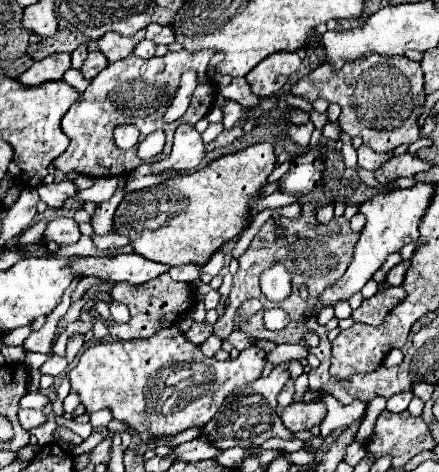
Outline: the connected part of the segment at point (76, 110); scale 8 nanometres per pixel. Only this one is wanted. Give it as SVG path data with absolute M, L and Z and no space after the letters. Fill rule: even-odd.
M202 50L202 52L166 52L164 56L154 56L154 58L136 58L128 56L122 58L114 64L108 64L106 70L102 70L86 88L86 96L70 106L70 110L62 118L62 132L70 138L70 146L54 158L54 168L60 172L70 172L76 170L80 174L100 178L100 176L126 176L130 174L136 166L148 164L148 162L158 162L168 156L170 146L172 146L172 134L176 130L176 124L166 124L164 112L176 92L176 86L180 82L180 76L186 70L196 70L198 74L198 88L192 94L190 108L186 114L180 118L180 122L186 124L196 124L200 118L204 118L210 112L210 104L214 102L216 86L206 78L206 68L210 58L214 56L214 50ZM116 124L136 124L140 130L140 142L156 130L162 130L166 134L166 146L164 154L156 154L148 160L140 158L136 154L138 146L132 146L128 150L122 150L114 144L112 130Z

